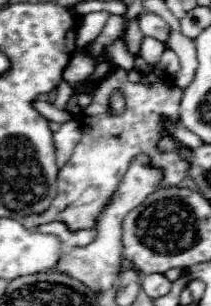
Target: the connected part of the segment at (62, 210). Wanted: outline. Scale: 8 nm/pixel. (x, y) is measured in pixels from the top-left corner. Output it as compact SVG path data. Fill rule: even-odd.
M115 67L113 73L107 73L103 79L95 83L91 89L91 105L83 109L83 139L77 143L71 159L63 169L59 169L57 175L57 197L53 199L51 207L39 215L27 215L23 219L25 227L35 229L41 223L47 221L63 221L71 229L91 229L95 225L95 219L99 217L99 211L103 211L103 203L111 197L111 191L119 185L119 179L123 179L123 171L127 171L127 163L139 153L151 155L153 163L165 169L161 187L173 187L183 181L187 175L190 164L178 156L177 151L161 151L159 141L167 135L163 125L165 123L179 123L179 101L183 95L183 89L177 87L171 79L163 77L161 81L153 85L143 83L131 83L125 79L125 71ZM113 89L119 89L125 93L127 109L123 115L111 117L109 115L109 93Z

